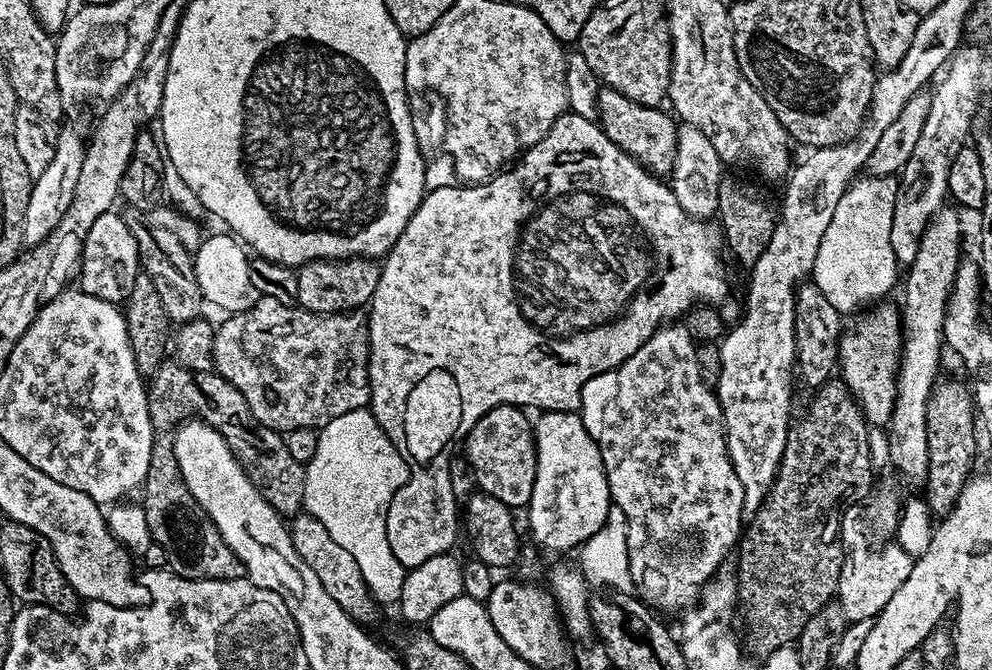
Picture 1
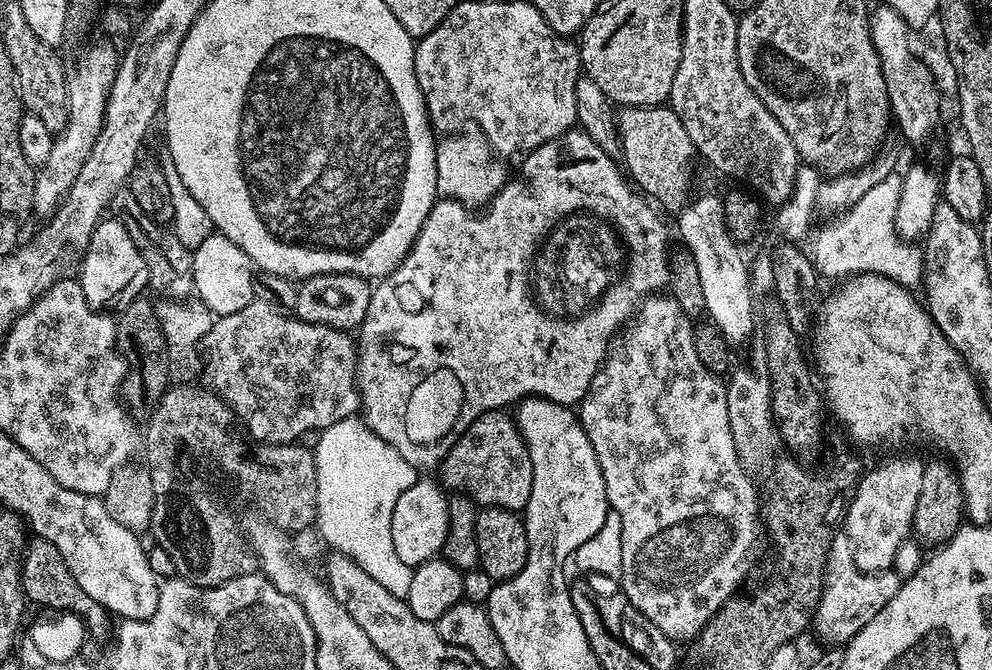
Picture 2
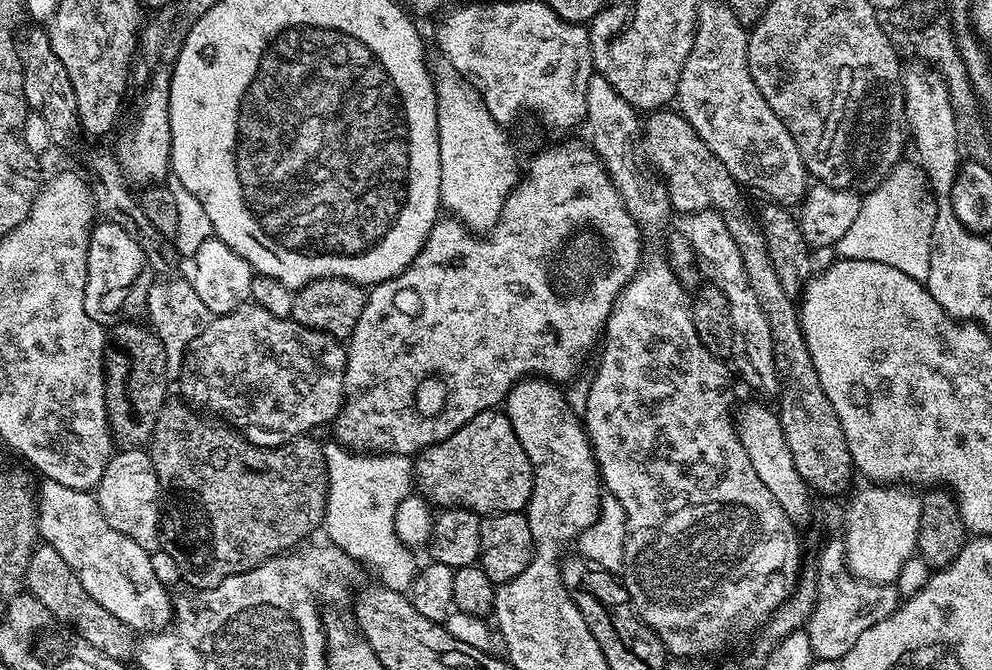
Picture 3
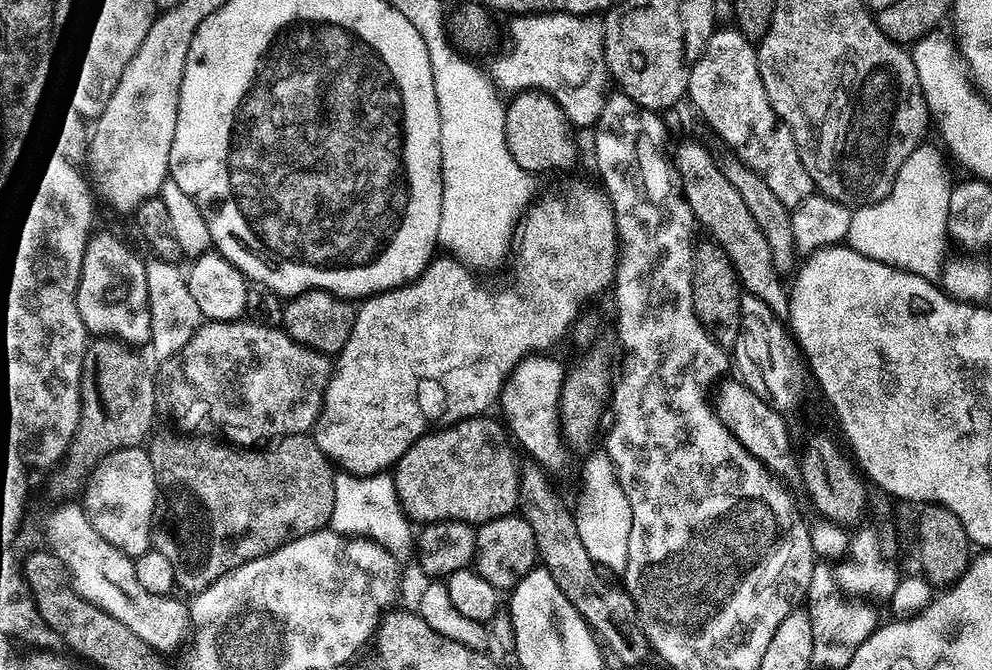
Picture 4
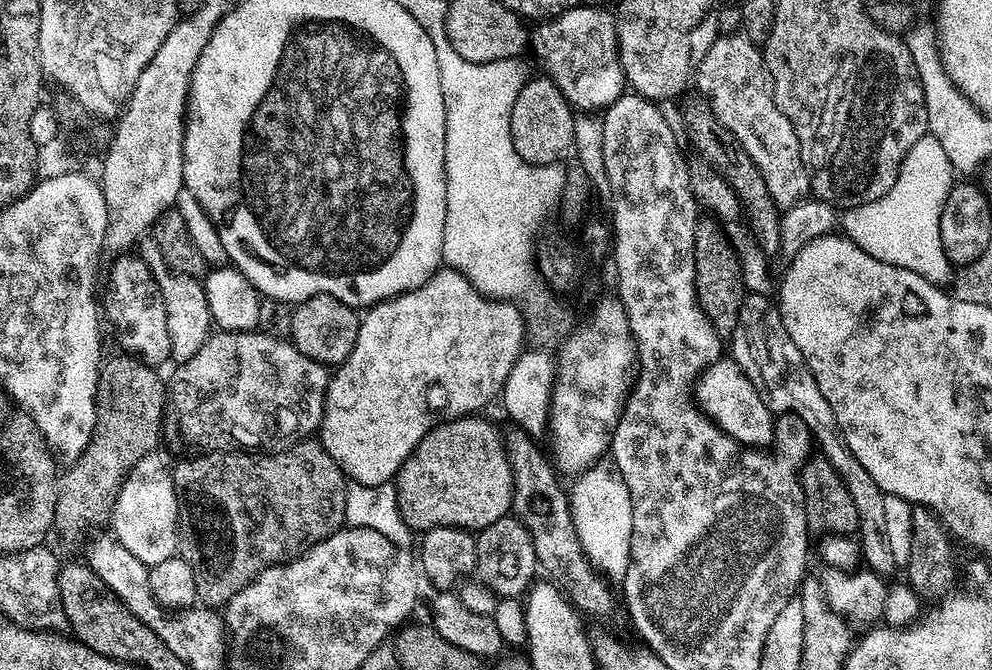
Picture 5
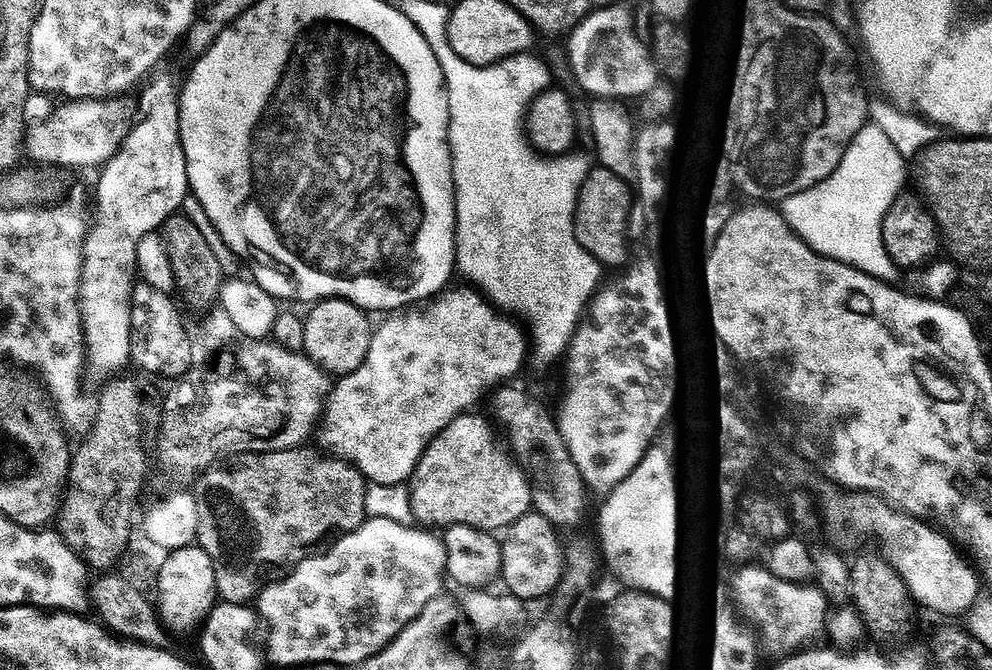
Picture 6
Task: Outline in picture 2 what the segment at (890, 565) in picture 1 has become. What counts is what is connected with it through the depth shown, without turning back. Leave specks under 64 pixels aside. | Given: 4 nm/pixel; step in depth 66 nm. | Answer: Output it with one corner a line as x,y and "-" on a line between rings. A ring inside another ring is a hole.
840,530
832,537
830,554
828,555
828,574
824,577
824,593
820,599
820,605
816,611
814,632
817,632
825,645
844,646
849,640
853,640
860,633
862,626
898,594
902,583
902,577
895,570
883,572
866,572
858,566
856,551
852,549
852,543
848,533

